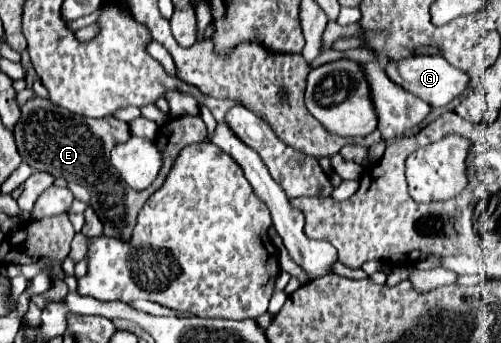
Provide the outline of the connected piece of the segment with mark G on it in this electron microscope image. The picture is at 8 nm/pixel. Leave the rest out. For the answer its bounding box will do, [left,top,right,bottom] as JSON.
[384,57,468,107]

